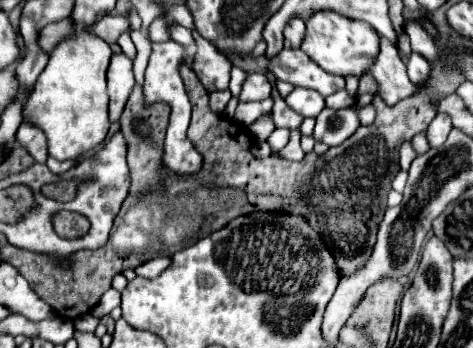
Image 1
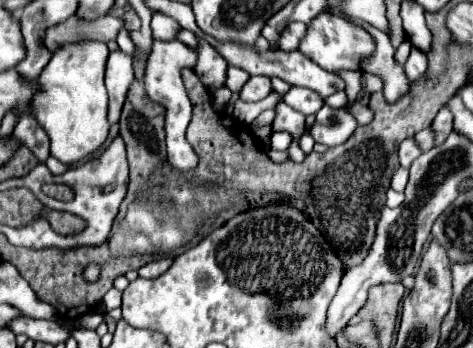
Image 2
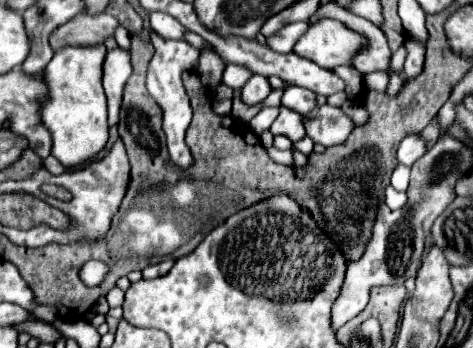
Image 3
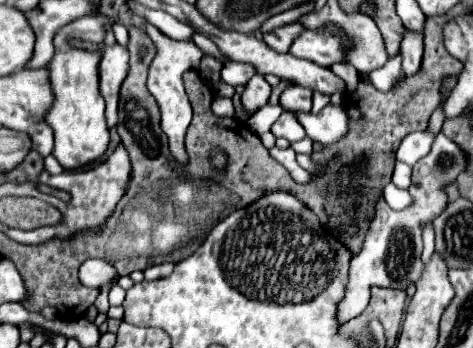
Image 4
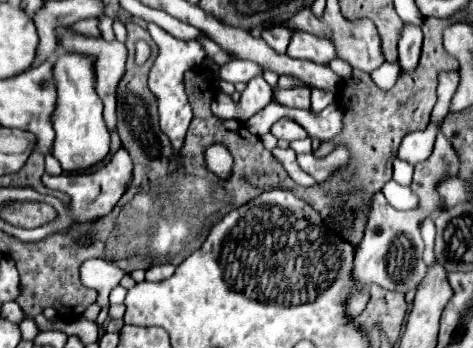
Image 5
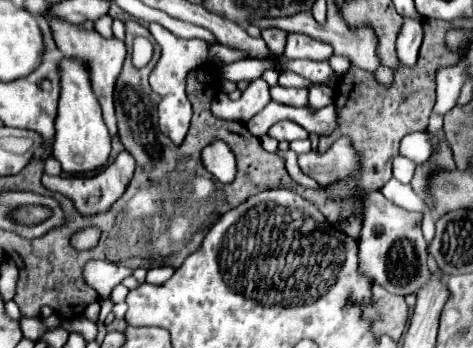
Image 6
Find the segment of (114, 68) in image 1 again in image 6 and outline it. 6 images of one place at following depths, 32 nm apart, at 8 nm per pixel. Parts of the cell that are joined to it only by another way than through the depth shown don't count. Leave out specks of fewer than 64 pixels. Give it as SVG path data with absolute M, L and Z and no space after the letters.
M50 20L52 24L52 32L54 32L54 40L56 40L56 46L60 48L62 56L66 58L78 58L78 60L86 60L88 68L90 68L90 80L92 80L92 90L96 92L100 104L102 104L102 112L104 112L104 122L110 130L110 134L116 134L116 114L114 114L114 86L116 86L116 80L122 72L122 66L124 66L124 58L126 58L126 46L124 42L112 38L112 40L106 40L102 38L98 32L86 32L82 30L80 26L76 24L68 24L64 20Z

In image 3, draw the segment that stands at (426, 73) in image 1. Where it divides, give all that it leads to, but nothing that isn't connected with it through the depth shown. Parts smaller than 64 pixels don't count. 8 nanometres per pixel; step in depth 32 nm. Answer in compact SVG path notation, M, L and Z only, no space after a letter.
M410 36L406 38L404 44L408 46L408 58L404 62L404 74L408 78L416 78L424 70L424 48Z

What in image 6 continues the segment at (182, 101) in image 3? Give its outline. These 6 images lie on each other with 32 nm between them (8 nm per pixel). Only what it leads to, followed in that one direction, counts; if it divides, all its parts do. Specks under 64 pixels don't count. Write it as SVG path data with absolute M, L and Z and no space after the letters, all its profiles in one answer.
M148 24L150 34L154 36L154 40L158 42L162 54L160 60L156 62L152 74L150 74L150 86L152 90L162 98L158 104L158 118L160 118L160 130L174 142L174 144L182 144L188 126L190 126L190 118L192 118L192 106L186 98L186 74L192 68L202 66L208 60L208 50L206 50L206 42L204 40L184 40L184 38L176 38L174 34L170 34L166 28L162 28L160 24Z

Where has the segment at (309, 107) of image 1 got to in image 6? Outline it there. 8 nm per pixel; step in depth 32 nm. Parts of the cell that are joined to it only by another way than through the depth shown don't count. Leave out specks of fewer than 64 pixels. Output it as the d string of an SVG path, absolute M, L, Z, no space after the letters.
M270 88L272 100L286 104L286 106L308 106L308 88Z

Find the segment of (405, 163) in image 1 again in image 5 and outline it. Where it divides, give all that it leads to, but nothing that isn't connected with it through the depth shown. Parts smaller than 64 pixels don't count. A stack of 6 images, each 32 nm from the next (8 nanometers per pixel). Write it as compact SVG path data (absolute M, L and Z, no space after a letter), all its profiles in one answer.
M430 124L422 132L410 132L400 144L398 158L406 160L410 164L418 164L422 158L426 160L432 152L432 144L436 140L436 134L438 134L438 128L434 124Z

